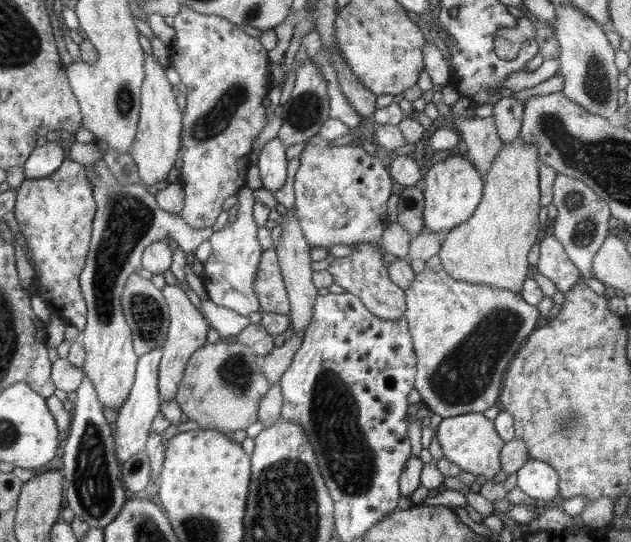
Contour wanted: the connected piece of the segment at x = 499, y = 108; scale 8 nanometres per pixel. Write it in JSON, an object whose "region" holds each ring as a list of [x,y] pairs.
{"region":[[[512,95],[501,98],[493,107],[493,119],[498,138],[502,143],[515,141],[520,137],[524,115],[523,104]]]}

